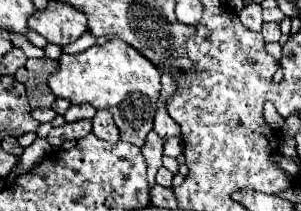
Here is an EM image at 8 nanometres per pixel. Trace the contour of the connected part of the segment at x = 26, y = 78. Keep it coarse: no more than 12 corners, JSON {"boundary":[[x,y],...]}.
{"boundary":[[28,58],[16,70],[30,108],[50,108],[46,80],[58,60]]}

